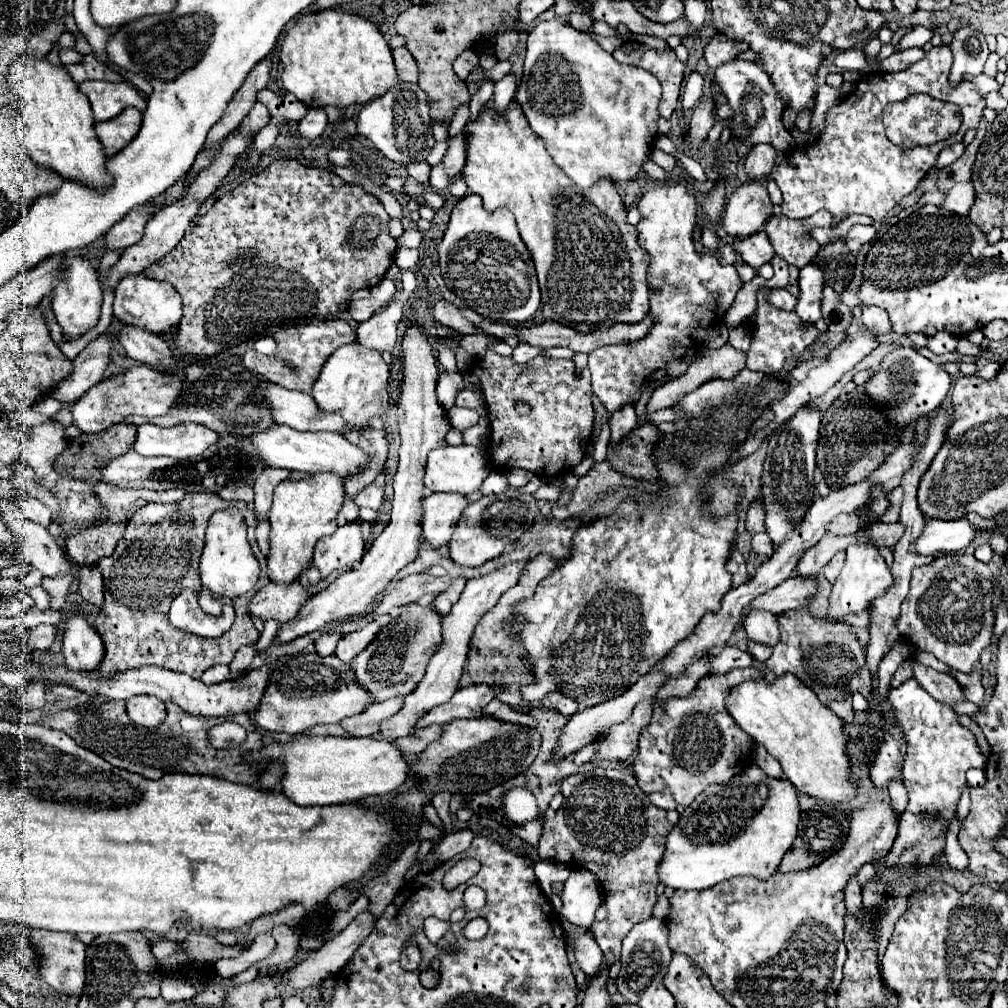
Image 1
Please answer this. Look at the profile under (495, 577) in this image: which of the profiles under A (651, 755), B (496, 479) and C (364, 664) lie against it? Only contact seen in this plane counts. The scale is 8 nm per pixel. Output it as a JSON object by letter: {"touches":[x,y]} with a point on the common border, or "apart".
{"A":"apart","B":"apart","C":{"touches":[429,658]}}

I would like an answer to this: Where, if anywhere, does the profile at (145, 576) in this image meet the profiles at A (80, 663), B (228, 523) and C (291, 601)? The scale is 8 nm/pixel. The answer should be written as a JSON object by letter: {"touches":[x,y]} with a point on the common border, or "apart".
{"A":{"touches":[102,642]},"B":{"touches":[207,526]},"C":{"touches":[250,599]}}

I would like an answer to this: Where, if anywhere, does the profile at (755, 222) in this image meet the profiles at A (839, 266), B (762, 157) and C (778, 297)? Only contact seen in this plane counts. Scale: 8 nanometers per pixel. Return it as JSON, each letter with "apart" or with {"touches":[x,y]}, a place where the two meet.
{"A":"apart","B":{"touches":[757,180]},"C":"apart"}

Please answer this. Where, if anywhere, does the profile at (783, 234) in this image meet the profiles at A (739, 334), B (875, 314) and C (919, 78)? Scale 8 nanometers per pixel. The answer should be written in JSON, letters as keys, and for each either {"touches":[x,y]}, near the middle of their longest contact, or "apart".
{"A":"apart","B":"apart","C":{"touches":[811,215]}}

